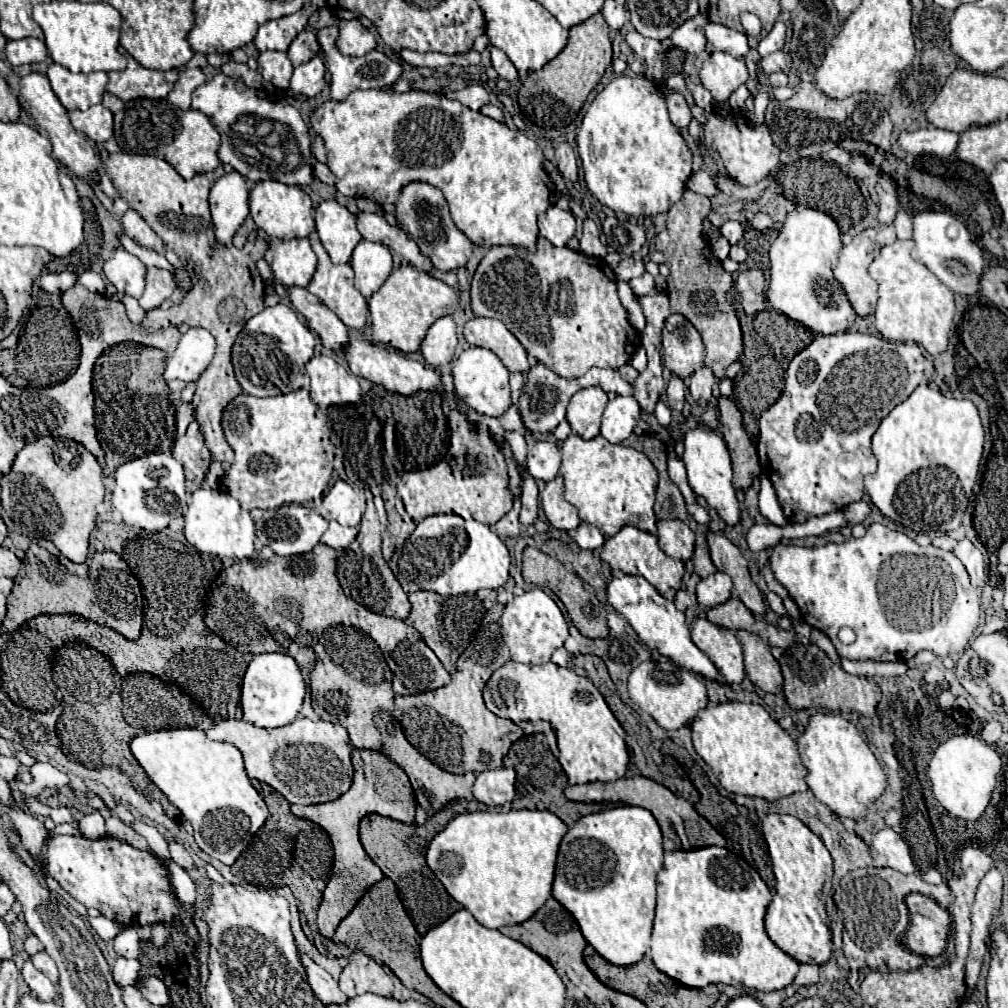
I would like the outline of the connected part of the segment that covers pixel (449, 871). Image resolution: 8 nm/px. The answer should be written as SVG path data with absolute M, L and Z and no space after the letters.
M549 810L465 812L455 816L427 848L427 866L445 890L485 928L529 920L551 896L557 850L567 826Z

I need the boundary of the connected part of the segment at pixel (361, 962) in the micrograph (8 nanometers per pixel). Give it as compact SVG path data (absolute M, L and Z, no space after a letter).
M361 952L353 954L351 960L353 962L341 972L341 978L339 978L339 986L347 998L361 996L365 992L373 992L385 998L391 996L393 982L383 970L383 966L379 966L375 960L371 960Z

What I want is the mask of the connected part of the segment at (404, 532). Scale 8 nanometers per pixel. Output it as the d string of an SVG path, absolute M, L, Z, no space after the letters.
M395 486L395 500L391 504L387 504L384 501L385 509L388 515L389 527L387 529L391 533L397 549L401 549L405 540L411 535L416 528L416 524L412 518L407 514L403 502L397 495L397 489Z

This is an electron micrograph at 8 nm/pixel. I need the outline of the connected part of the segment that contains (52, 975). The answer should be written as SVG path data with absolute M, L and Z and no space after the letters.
M39 952L39 954L35 954L35 956L31 956L33 958L33 964L35 964L35 968L39 968L49 980L53 980L53 984L57 984L59 982L59 974L57 974L57 966L55 966L55 962L47 956L47 952Z

